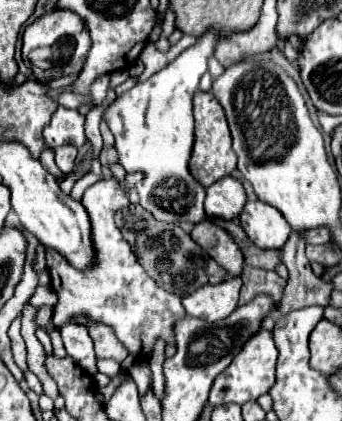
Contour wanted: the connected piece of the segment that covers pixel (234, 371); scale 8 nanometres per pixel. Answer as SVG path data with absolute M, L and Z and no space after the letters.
M266 329L258 331L254 339L250 339L242 351L232 359L232 363L214 379L214 385L210 389L210 405L226 405L226 403L238 403L244 405L248 401L256 401L260 395L268 393L268 389L276 381L276 359L278 359L278 349L274 345L272 333Z

